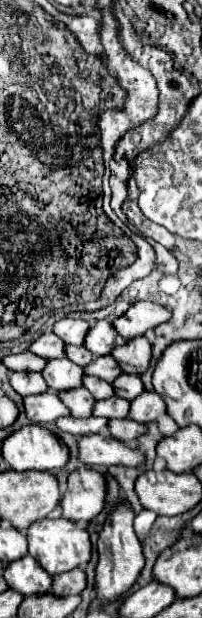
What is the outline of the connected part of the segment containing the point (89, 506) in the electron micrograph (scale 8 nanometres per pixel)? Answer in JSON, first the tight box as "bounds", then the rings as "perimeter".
{"bounds":[62,468,106,522],"perimeter":[[[78,468],[68,478],[68,490],[62,496],[62,510],[64,518],[78,522],[90,522],[96,518],[106,502],[106,480],[98,470],[92,468]]]}

